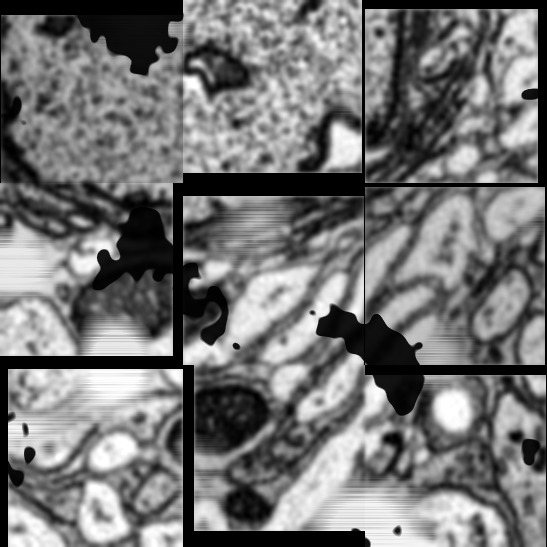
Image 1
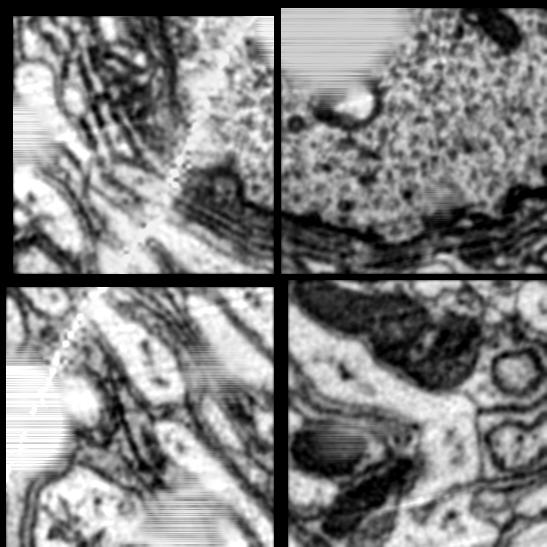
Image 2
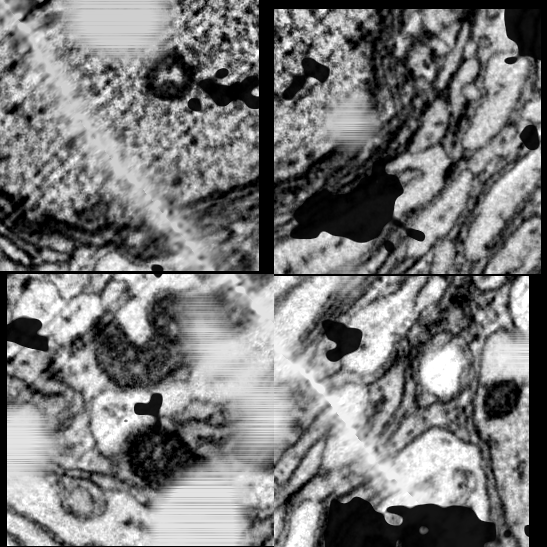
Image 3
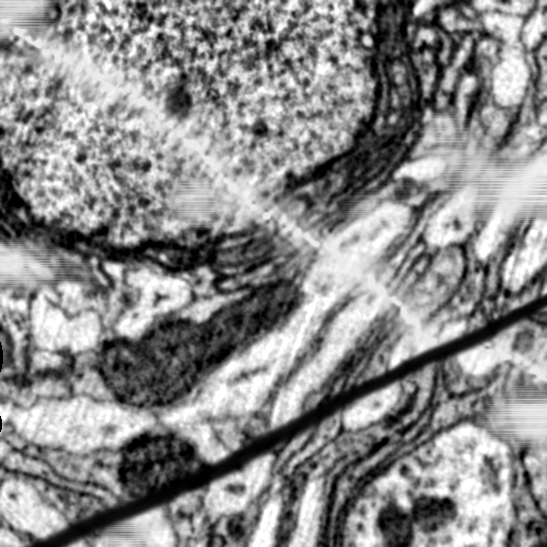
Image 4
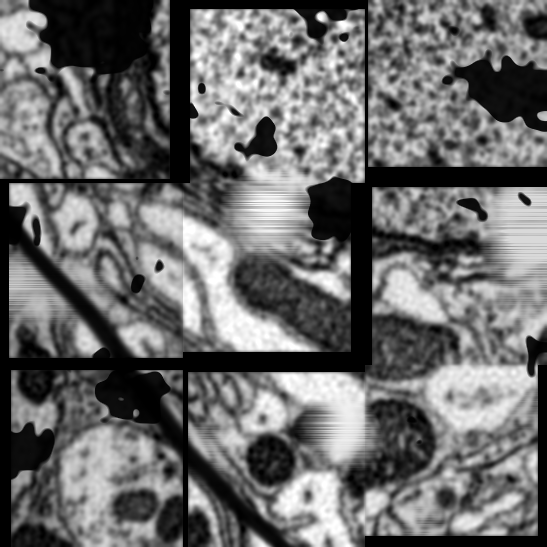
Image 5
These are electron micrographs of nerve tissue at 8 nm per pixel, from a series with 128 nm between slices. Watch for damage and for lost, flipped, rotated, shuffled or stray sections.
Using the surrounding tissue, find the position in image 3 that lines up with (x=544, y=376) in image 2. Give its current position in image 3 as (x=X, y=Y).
(x=26, y=371)

